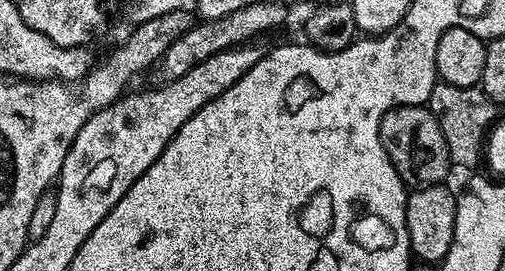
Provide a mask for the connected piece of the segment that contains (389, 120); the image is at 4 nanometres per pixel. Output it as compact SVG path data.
M428 105L397 106L387 111L381 121L381 143L406 187L442 185L451 171L447 140L443 140L437 118L429 111Z

